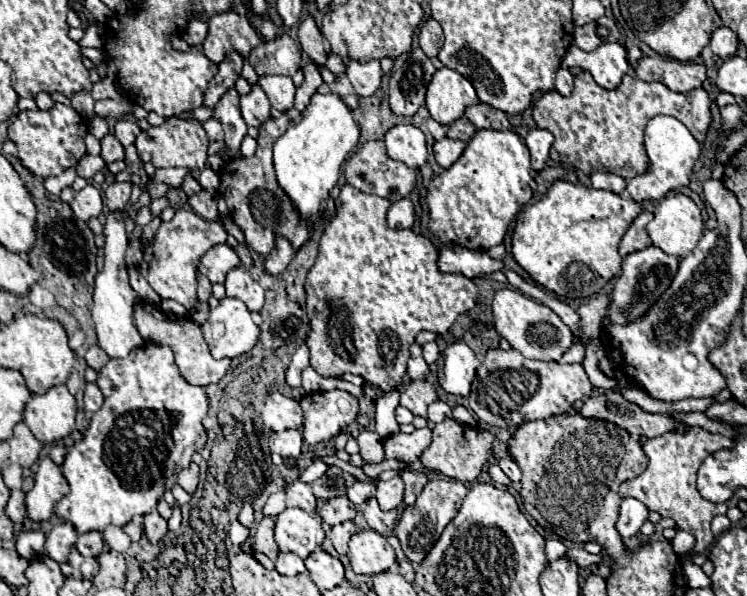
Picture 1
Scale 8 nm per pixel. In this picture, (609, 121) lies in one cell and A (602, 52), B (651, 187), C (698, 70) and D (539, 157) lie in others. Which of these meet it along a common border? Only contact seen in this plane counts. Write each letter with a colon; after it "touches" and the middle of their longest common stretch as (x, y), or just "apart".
A: touches (598, 83)
B: touches (645, 145)
C: touches (664, 84)
D: touches (552, 142)

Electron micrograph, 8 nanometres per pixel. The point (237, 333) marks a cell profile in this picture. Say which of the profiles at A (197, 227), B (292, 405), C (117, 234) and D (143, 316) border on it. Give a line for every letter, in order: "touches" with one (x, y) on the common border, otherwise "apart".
A: touches (206, 318)
B: apart
C: apart
D: touches (209, 349)

